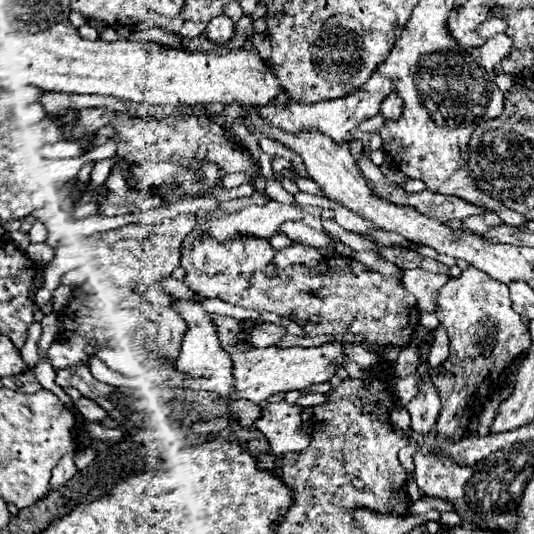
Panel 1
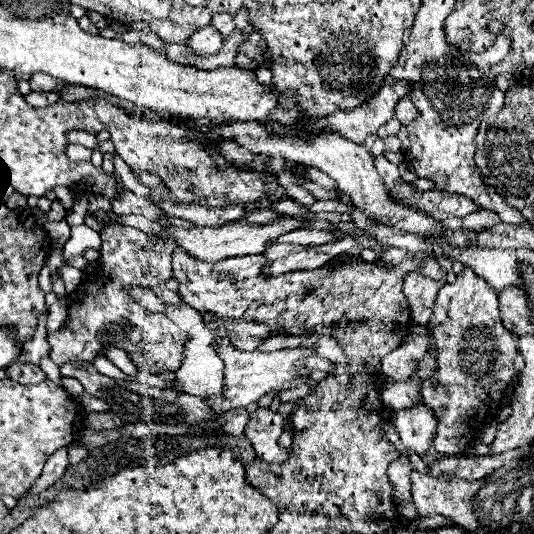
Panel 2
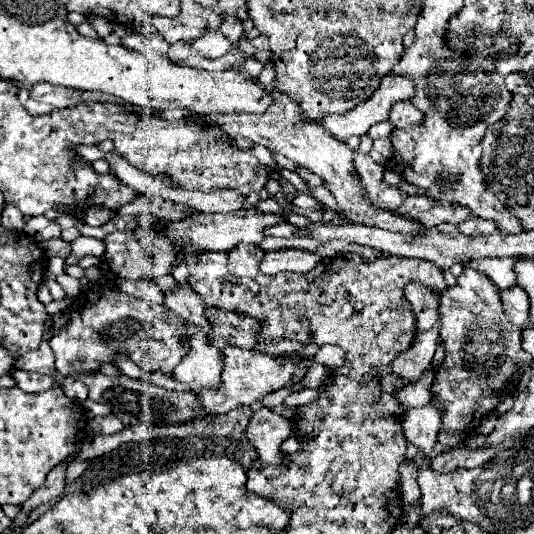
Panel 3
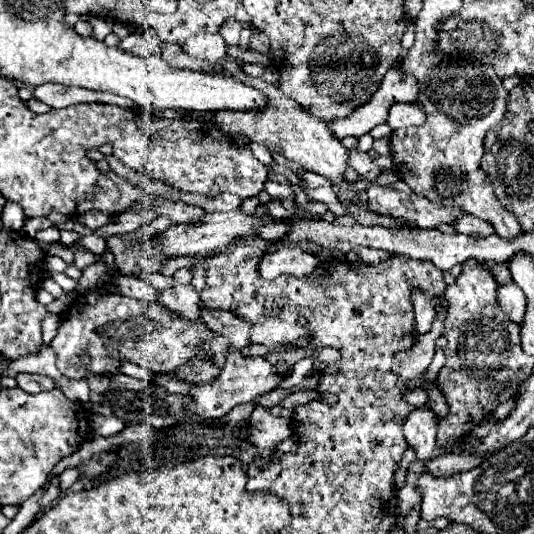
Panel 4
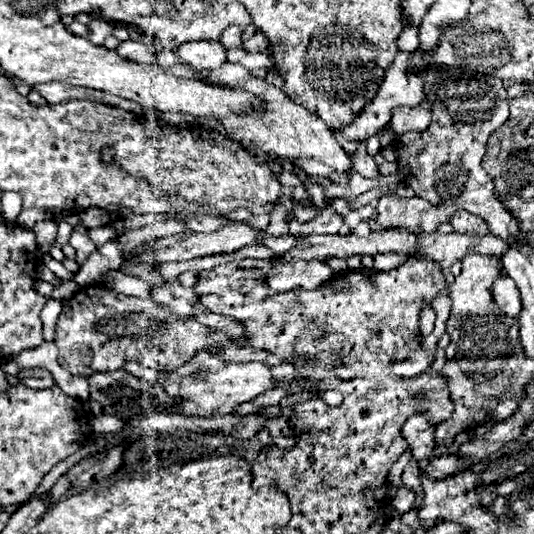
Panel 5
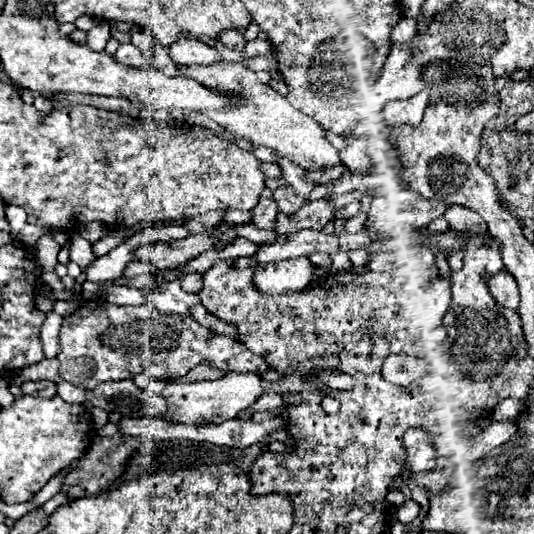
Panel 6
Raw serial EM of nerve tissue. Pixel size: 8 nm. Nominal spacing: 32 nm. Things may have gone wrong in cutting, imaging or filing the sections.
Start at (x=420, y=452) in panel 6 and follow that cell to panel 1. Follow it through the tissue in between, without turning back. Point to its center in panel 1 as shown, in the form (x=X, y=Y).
(x=425, y=411)

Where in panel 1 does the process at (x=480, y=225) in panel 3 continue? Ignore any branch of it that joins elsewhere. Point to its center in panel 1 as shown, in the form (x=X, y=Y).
(x=477, y=224)

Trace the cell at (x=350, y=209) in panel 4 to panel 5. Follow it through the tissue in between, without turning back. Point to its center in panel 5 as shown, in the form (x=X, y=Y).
(x=289, y=132)

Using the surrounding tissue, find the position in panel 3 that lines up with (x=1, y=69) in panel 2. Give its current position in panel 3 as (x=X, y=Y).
(x=0, y=77)

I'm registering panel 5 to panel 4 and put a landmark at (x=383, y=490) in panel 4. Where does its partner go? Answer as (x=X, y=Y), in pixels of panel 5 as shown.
(x=379, y=487)

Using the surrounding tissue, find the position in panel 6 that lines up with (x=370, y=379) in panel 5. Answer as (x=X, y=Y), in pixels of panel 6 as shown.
(x=365, y=385)

